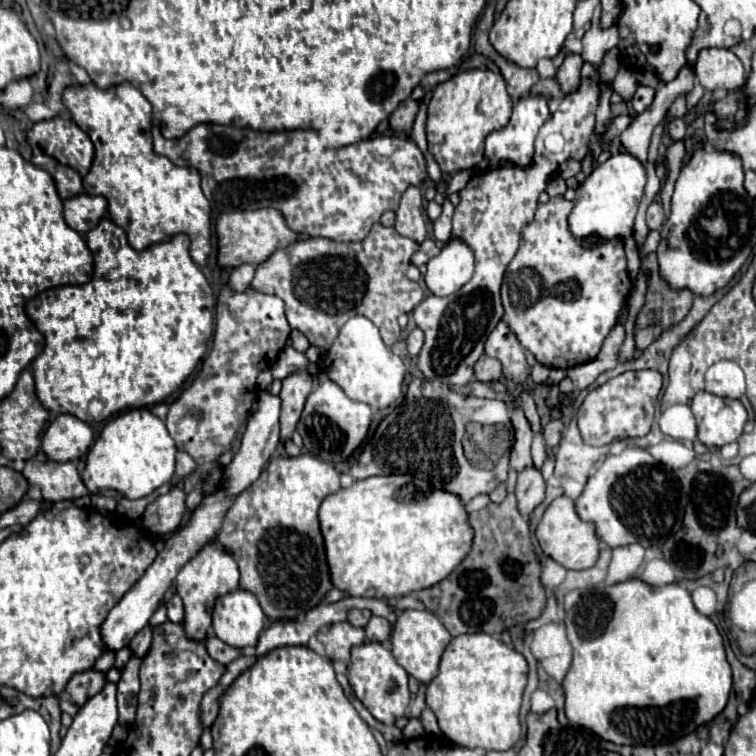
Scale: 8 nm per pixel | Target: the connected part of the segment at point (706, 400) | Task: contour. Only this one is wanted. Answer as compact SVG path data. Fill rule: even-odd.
M699 391L691 401L691 409L697 419L697 439L709 449L733 443L741 437L747 421L747 411L741 401Z

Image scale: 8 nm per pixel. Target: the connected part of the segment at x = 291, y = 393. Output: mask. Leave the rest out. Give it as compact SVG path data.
M295 371L283 381L283 389L281 389L281 399L283 399L283 407L281 407L281 443L291 439L293 431L295 431L295 425L301 417L305 399L311 393L311 389L313 389L311 377L305 371Z

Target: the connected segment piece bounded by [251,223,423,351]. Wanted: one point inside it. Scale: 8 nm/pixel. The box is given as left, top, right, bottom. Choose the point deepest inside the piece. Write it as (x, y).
(323, 283)

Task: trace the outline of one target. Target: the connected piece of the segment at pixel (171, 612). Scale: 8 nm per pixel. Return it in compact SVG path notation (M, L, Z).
M177 593L167 601L167 617L173 623L183 623L183 603Z

